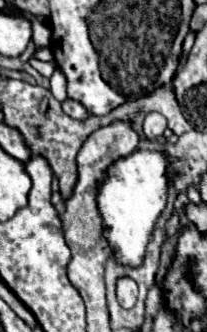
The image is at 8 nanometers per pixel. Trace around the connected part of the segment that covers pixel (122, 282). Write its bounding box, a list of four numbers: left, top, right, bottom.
[117,277,137,309]

